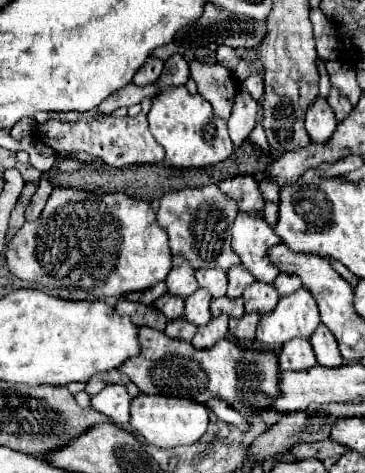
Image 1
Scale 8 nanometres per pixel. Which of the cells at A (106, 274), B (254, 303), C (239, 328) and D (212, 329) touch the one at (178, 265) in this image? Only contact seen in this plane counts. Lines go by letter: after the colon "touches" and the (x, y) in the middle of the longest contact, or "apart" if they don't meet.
A: touches (170, 268)
B: apart
C: apart
D: apart

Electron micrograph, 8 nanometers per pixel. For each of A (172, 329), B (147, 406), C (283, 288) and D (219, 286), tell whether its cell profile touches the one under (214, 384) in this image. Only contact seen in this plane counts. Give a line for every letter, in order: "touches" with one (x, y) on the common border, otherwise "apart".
A: touches (175, 338)
B: touches (174, 396)
C: apart
D: apart

